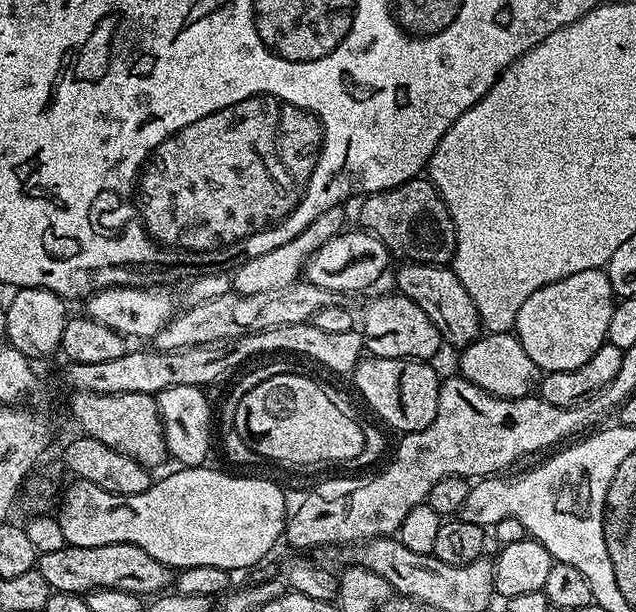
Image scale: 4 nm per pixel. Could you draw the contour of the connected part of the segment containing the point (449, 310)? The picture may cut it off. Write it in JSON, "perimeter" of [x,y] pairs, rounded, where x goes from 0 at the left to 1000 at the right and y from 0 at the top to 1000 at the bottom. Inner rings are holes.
{"perimeter":[[[634,428],[632,436],[621,446],[619,456],[626,461],[624,480],[642,485],[667,511],[673,511],[673,525],[686,531],[686,538],[695,546],[697,556],[708,560],[715,570],[728,570],[755,547],[759,539],[758,523],[752,520],[752,507],[736,485],[736,472],[723,466],[723,453],[706,435],[687,430],[648,430]]]}

